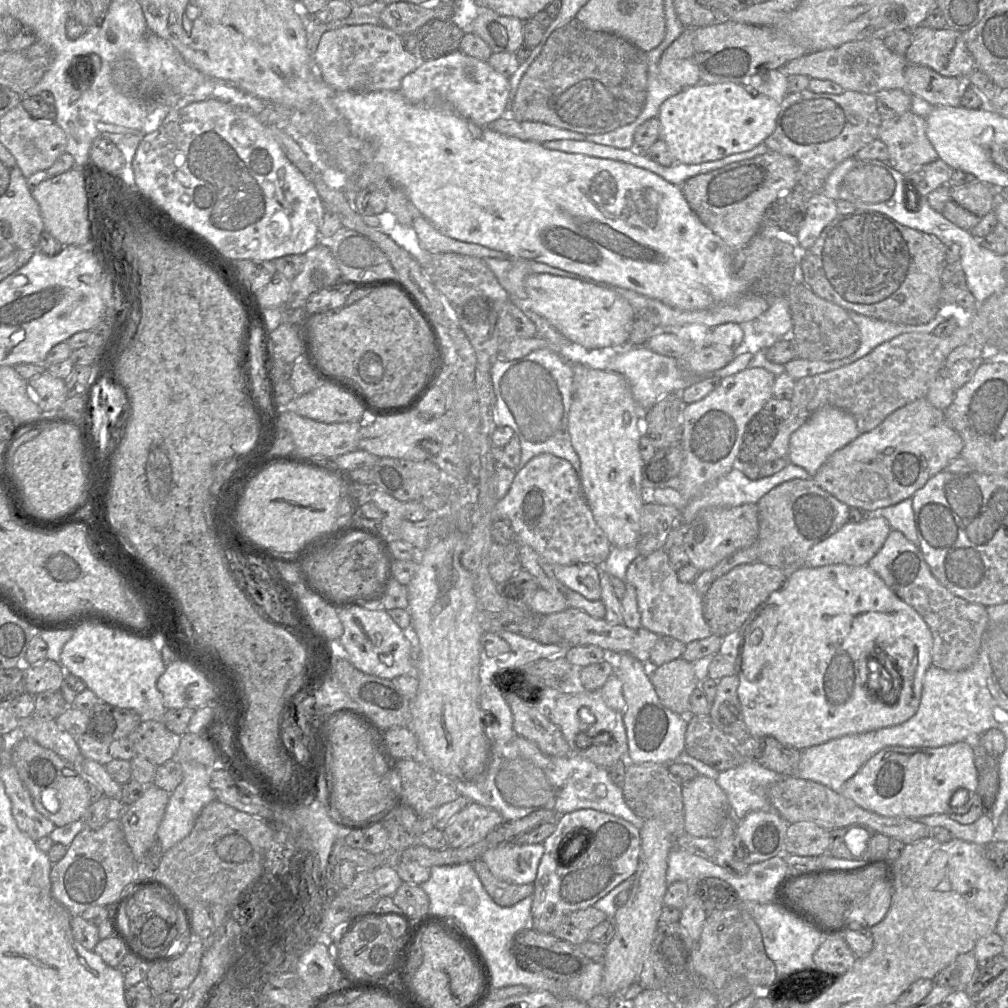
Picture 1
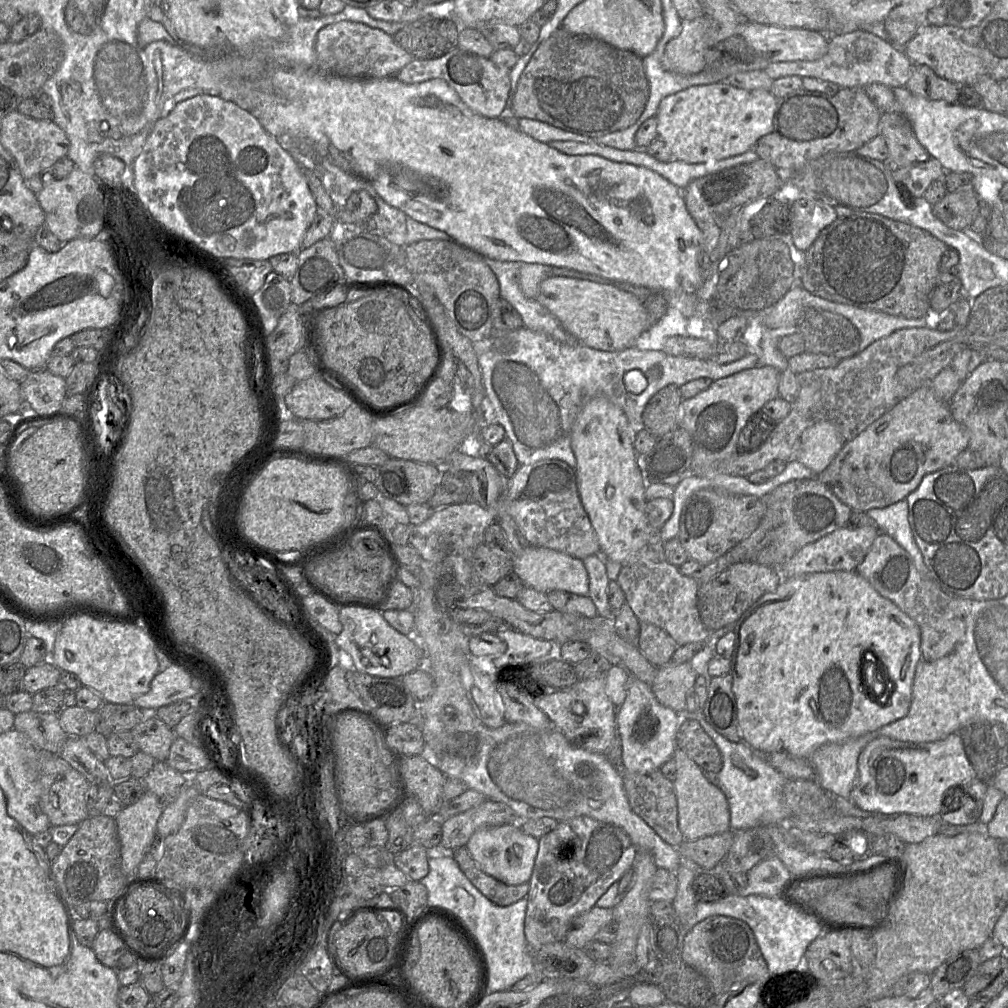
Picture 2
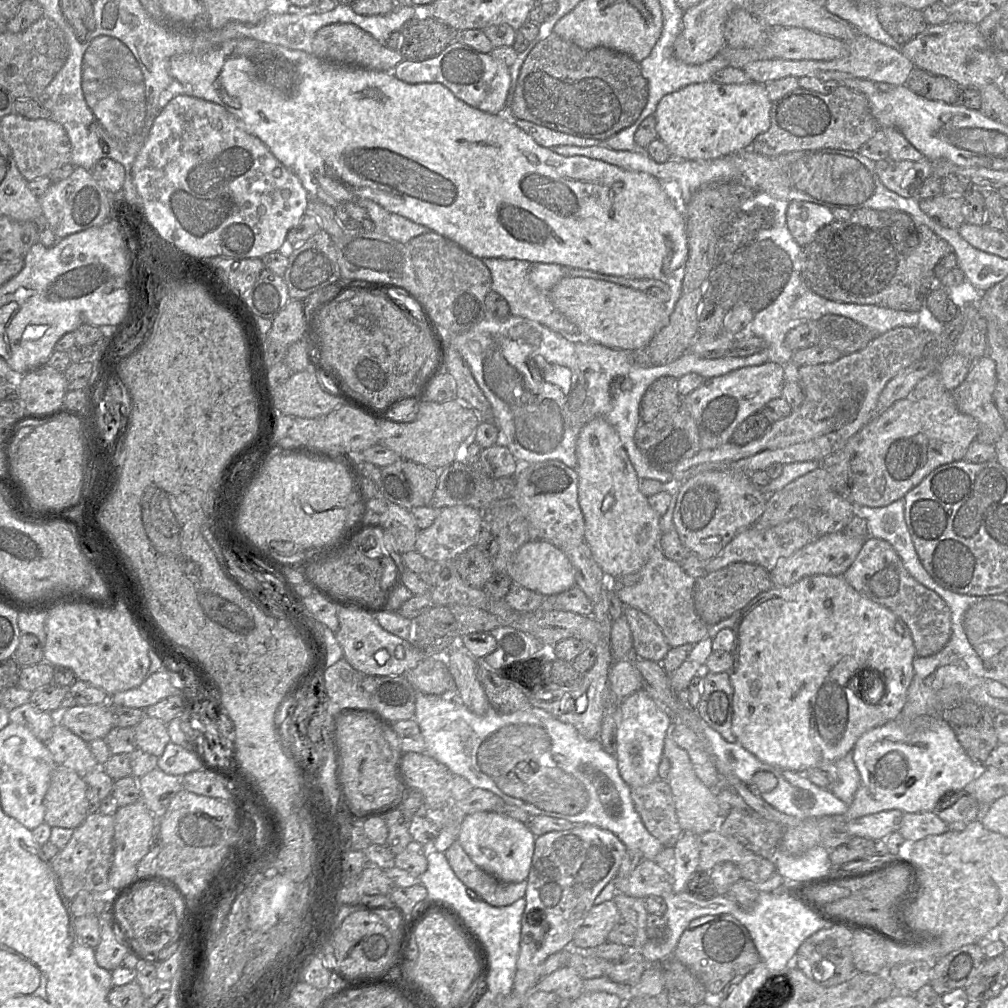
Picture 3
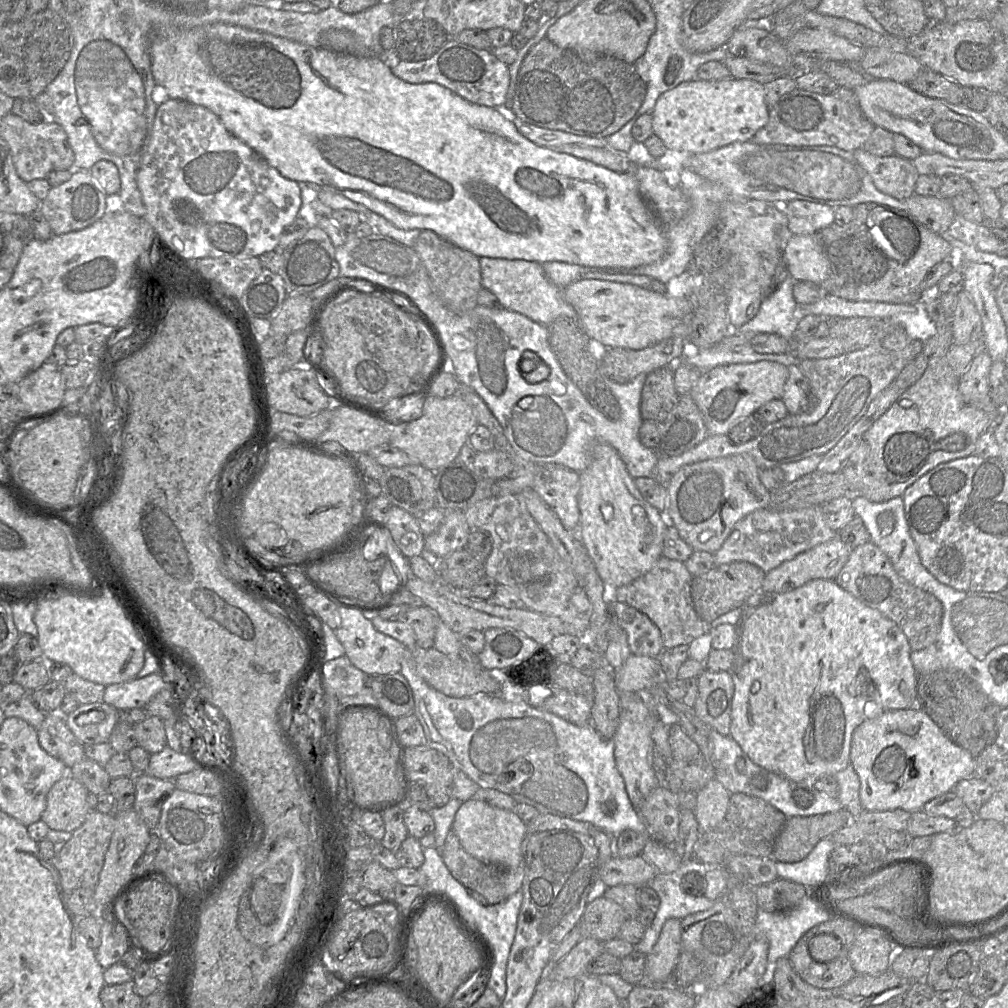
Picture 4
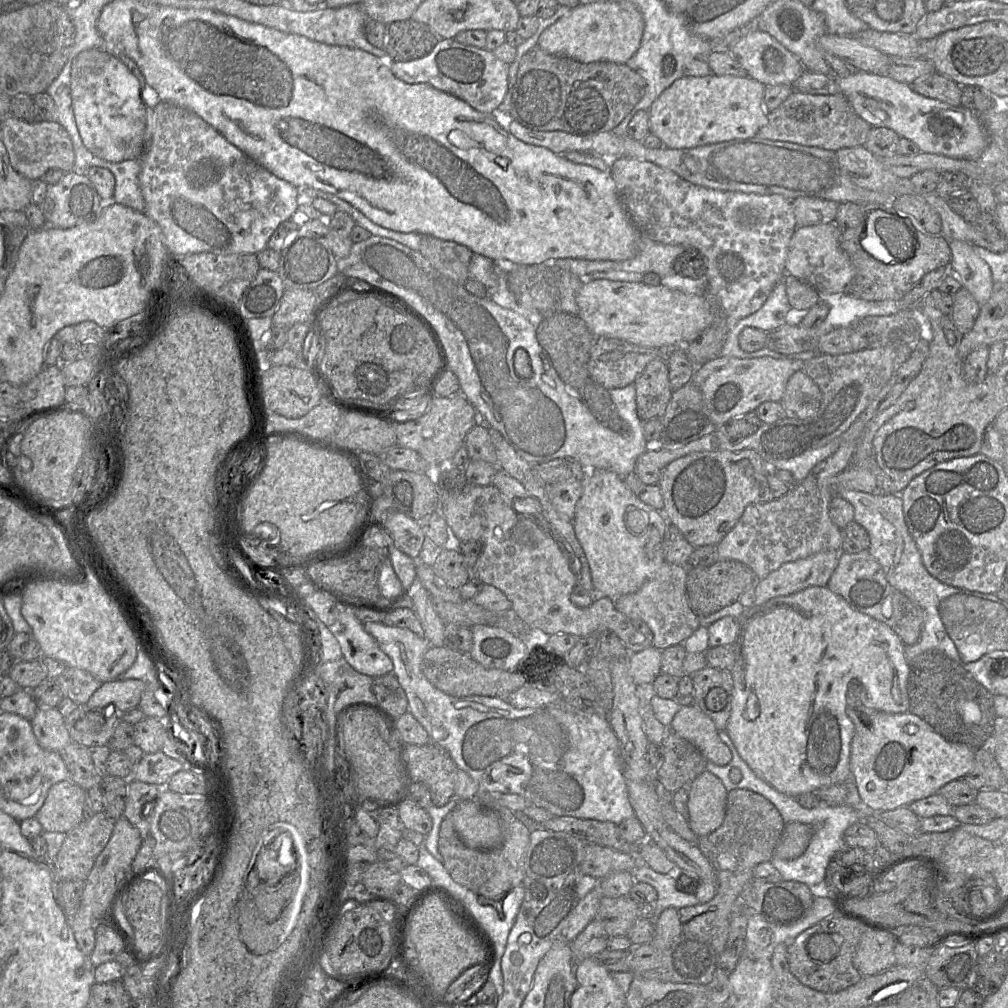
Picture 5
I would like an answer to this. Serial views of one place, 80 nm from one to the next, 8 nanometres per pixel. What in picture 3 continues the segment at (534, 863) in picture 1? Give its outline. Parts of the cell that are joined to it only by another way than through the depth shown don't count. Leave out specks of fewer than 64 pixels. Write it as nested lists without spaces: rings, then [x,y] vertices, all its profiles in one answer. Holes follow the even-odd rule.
[[[475,812],[461,823],[458,842],[469,858],[483,871],[503,882],[527,880],[536,837],[525,823],[497,812]]]

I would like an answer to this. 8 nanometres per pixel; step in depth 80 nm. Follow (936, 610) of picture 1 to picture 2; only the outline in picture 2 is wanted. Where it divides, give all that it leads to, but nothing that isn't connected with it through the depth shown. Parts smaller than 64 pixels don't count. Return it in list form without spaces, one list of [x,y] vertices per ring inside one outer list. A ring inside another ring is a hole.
[[[879,533],[855,571],[881,596],[892,601],[917,623],[921,633],[922,660],[935,661],[943,658],[963,641],[966,623],[957,597],[950,595],[931,578],[923,576],[909,553],[887,534]]]

